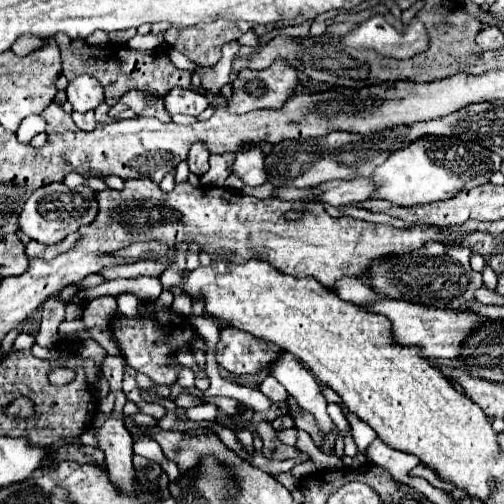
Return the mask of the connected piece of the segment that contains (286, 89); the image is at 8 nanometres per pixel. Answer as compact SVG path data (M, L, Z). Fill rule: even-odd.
M275 62L267 70L241 70L237 79L232 83L232 96L227 101L226 108L229 112L249 112L259 108L279 108L297 88L297 72L289 68L285 62Z

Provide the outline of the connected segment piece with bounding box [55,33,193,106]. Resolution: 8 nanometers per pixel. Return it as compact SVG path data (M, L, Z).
M63 33L57 34L57 45L60 51L62 61L62 74L67 80L73 80L75 76L89 74L93 78L97 78L103 88L105 88L105 102L109 102L111 106L129 90L141 90L145 94L159 94L165 96L171 88L181 86L181 88L189 88L191 86L191 76L193 72L189 70L179 70L173 62L171 62L171 72L161 72L163 68L167 68L167 58L161 52L135 52L133 60L129 58L131 54L123 52L123 48L127 46L119 46L121 54L115 52L113 58L107 52L105 56L105 46L88 45L83 40L69 40Z

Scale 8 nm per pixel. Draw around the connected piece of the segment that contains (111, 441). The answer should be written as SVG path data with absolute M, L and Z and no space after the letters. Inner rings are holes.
M115 378L115 410L113 414L103 422L101 428L91 428L91 432L97 438L99 450L105 454L107 462L107 474L113 484L117 484L123 492L133 494L135 484L135 470L133 470L133 438L129 430L125 428L121 416L125 406L125 394L121 390L123 378Z

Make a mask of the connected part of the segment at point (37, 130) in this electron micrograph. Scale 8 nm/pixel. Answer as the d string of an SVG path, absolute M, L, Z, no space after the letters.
M31 116L31 118L25 118L17 130L17 138L19 142L23 144L29 144L33 140L33 136L41 134L45 130L45 122L41 116Z

